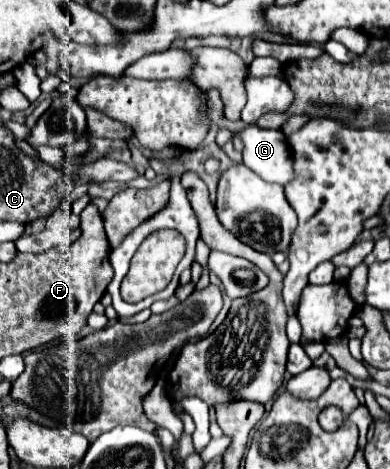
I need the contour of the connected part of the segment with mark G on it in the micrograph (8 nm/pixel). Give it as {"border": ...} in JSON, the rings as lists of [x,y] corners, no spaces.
{"border":[[[252,124],[238,134],[244,140],[244,166],[266,182],[280,186],[296,178],[292,152],[282,130],[264,130]]]}

